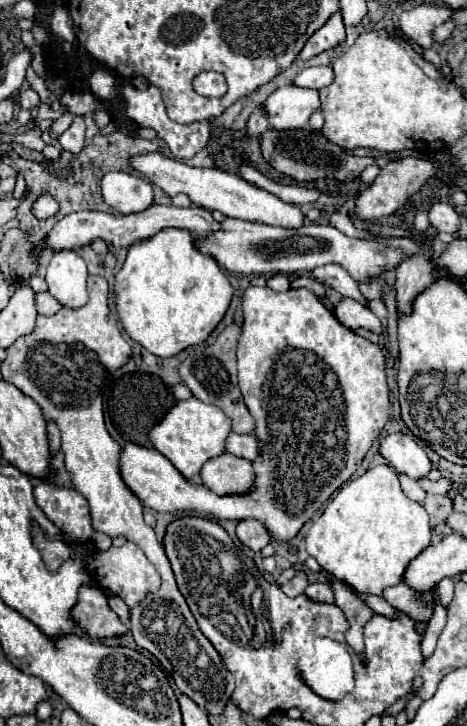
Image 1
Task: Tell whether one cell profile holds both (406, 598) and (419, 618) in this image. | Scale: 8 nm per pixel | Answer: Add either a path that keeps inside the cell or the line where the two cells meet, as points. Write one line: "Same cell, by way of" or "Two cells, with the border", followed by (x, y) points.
Same cell, by way of (411, 607)

